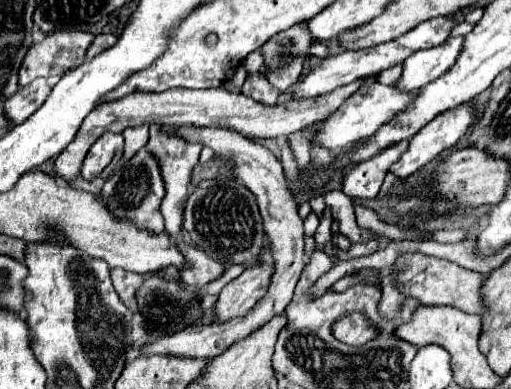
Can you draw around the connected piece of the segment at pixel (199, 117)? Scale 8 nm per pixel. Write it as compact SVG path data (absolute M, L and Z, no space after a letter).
M352 82L348 86L342 86L338 90L332 90L330 94L316 96L316 98L302 98L302 100L286 100L276 106L266 106L260 102L254 102L252 98L246 98L244 94L228 92L226 88L210 88L210 90L184 90L184 88L172 88L166 92L154 92L154 94L130 94L126 98L106 102L94 110L94 114L86 116L86 122L82 122L74 142L54 162L54 170L58 178L64 182L72 182L80 176L82 162L86 158L88 148L102 136L104 132L122 132L130 126L140 124L194 124L194 126L218 126L234 130L242 136L252 138L276 138L276 136L288 136L296 130L302 130L318 120L326 120L338 106L358 90L358 82Z

